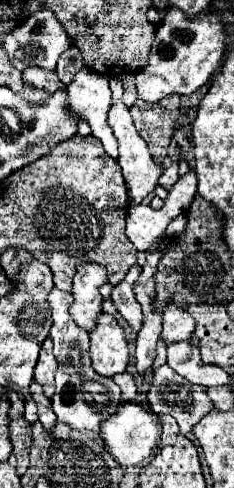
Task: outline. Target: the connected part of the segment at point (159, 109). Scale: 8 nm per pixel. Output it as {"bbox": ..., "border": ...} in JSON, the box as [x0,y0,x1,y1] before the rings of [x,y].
{"bbox":[130,95,180,151],"border":[[[168,95],[166,99],[150,105],[142,99],[138,99],[136,105],[130,107],[130,115],[134,119],[134,125],[138,127],[138,133],[148,143],[150,151],[168,151],[174,125],[180,117],[180,97]]]}

